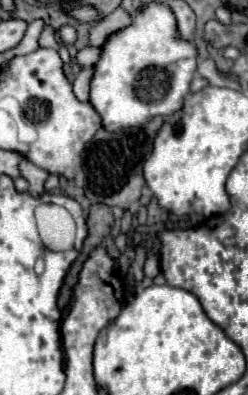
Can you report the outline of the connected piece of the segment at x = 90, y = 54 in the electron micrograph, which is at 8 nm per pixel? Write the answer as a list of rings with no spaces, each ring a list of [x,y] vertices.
[[[86,46],[84,50],[80,50],[80,52],[76,54],[76,60],[78,60],[78,64],[82,64],[82,66],[94,66],[94,64],[98,62],[98,58],[100,58],[100,52],[102,52],[102,48]]]

